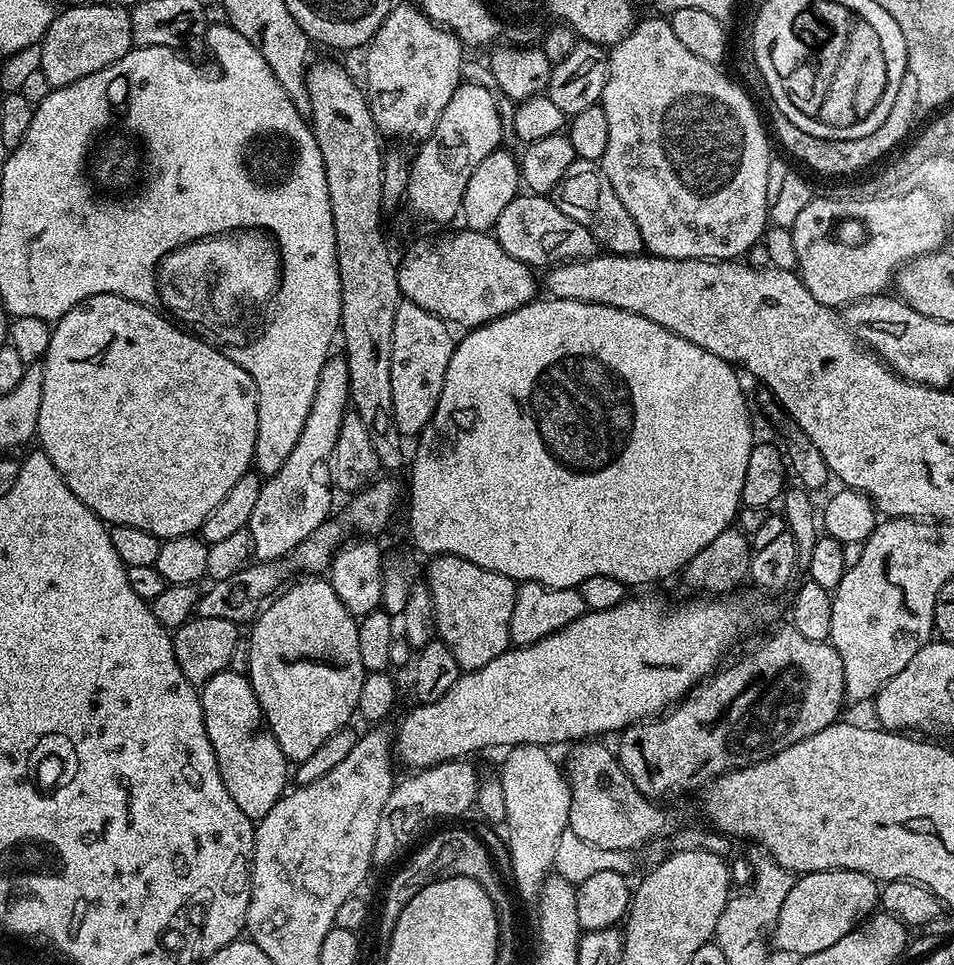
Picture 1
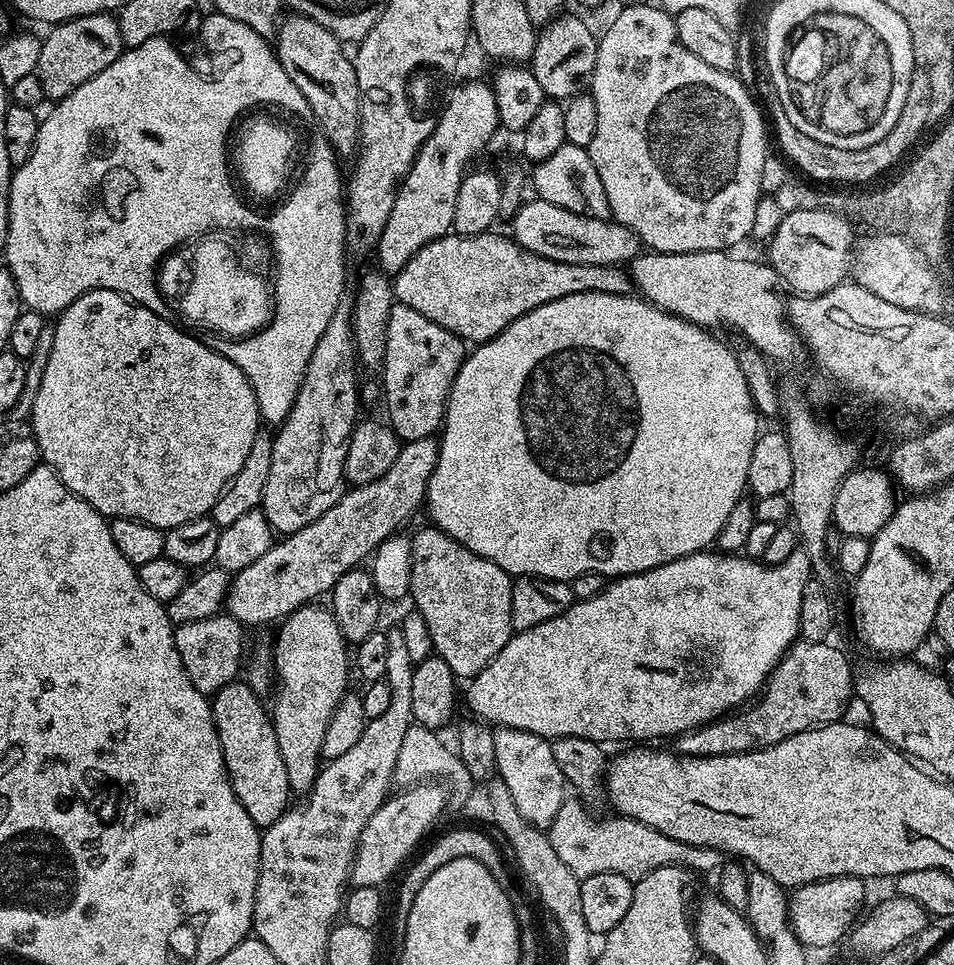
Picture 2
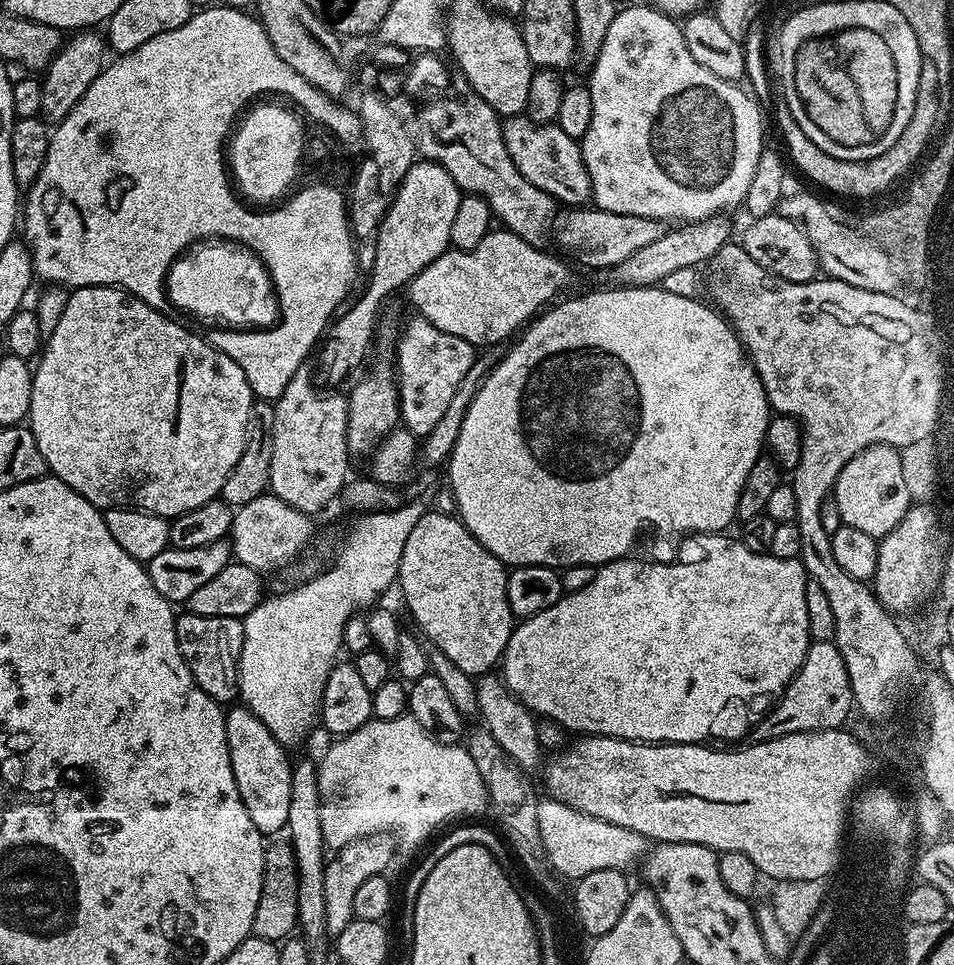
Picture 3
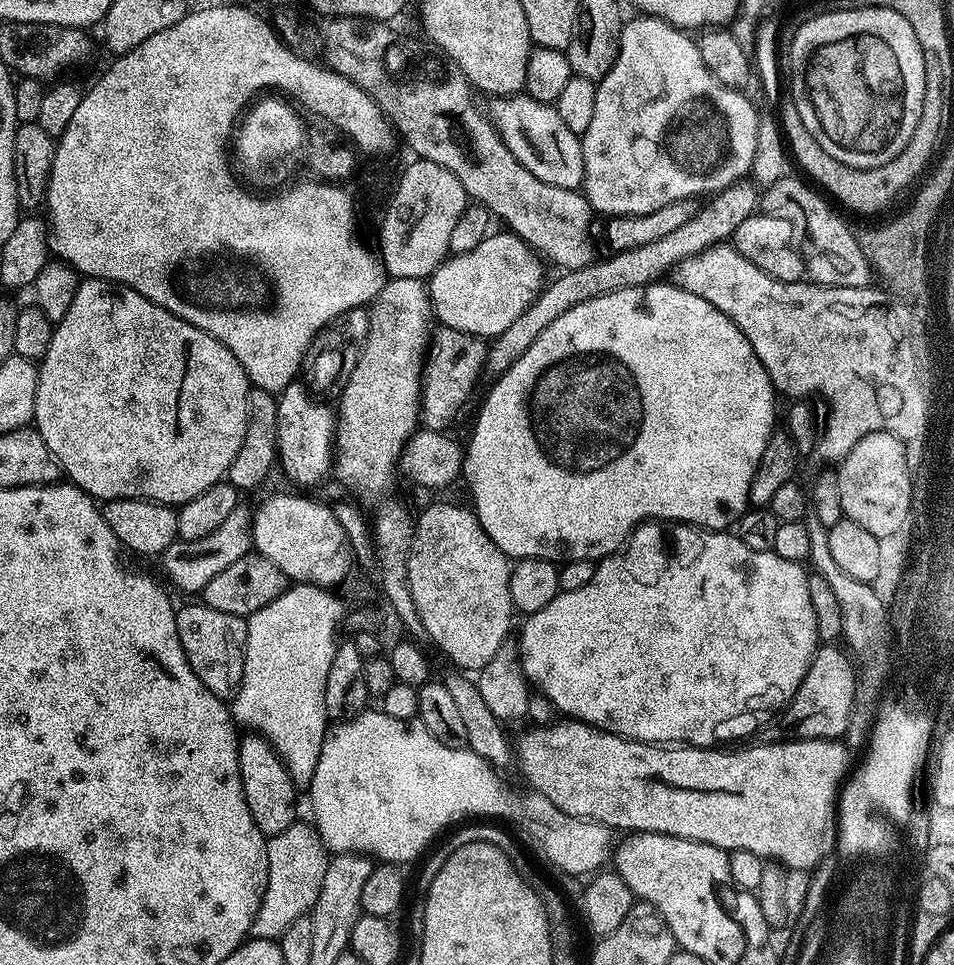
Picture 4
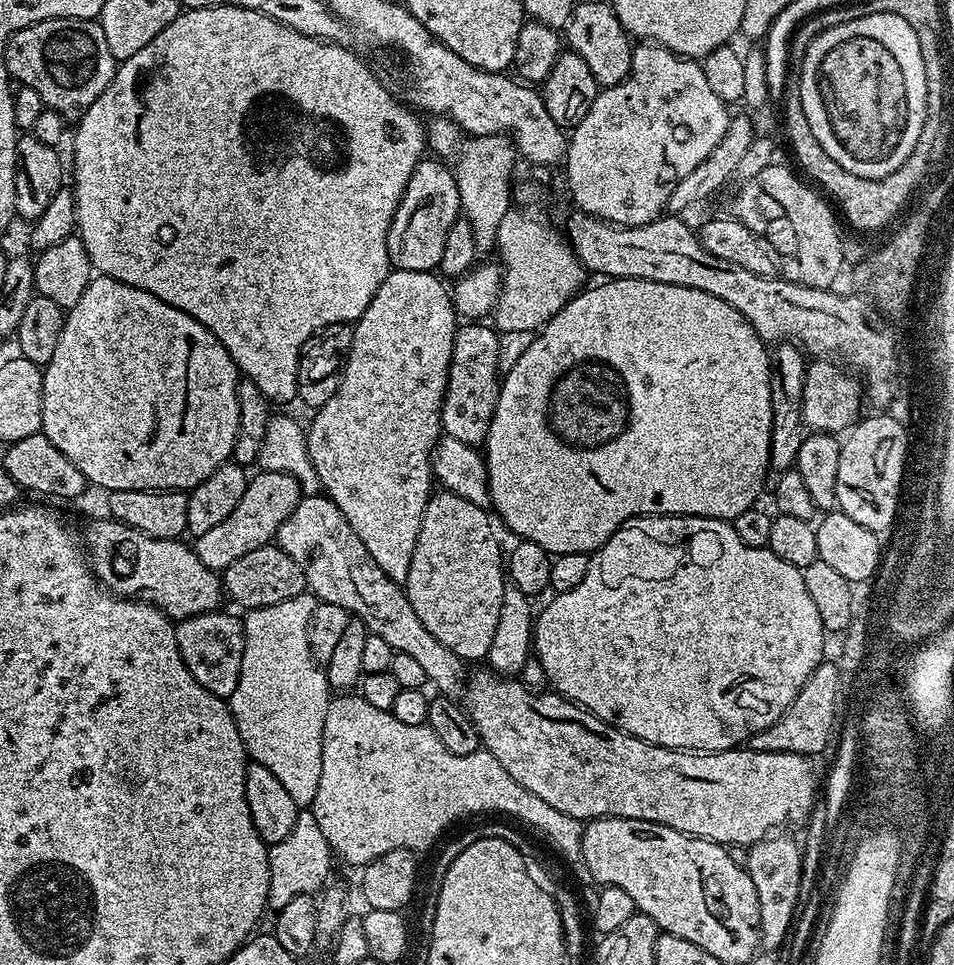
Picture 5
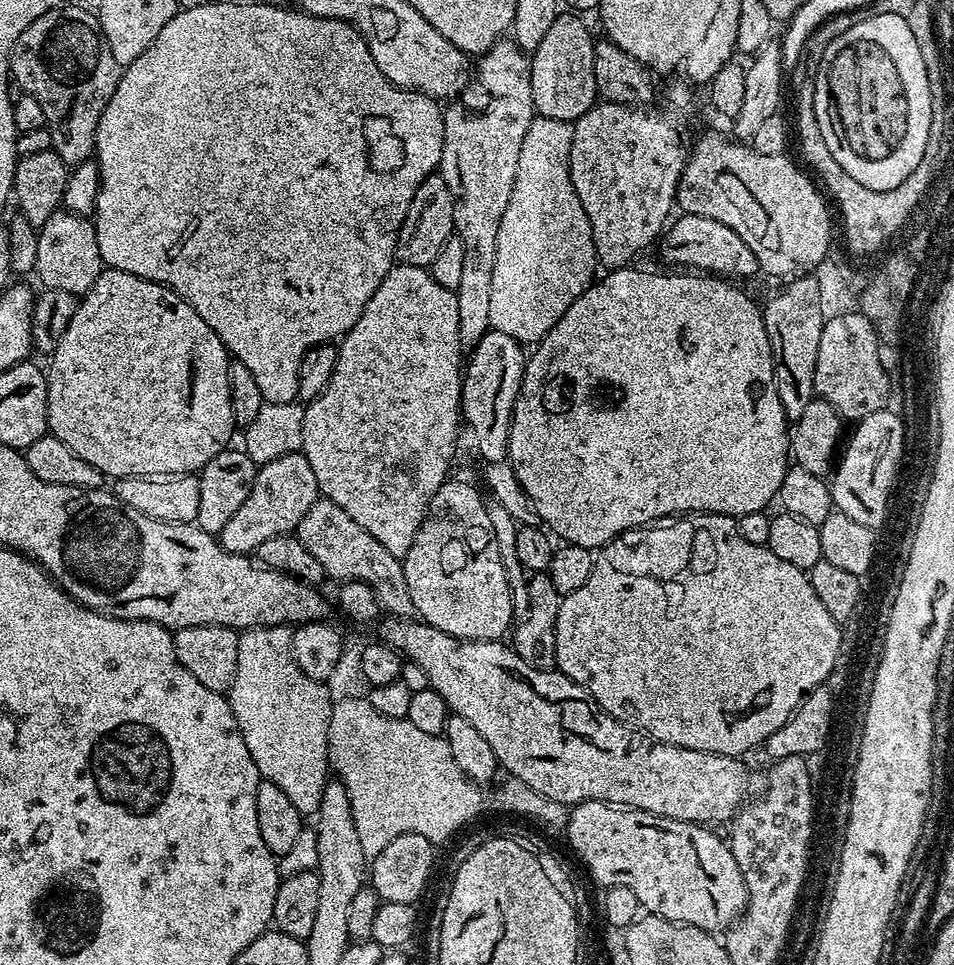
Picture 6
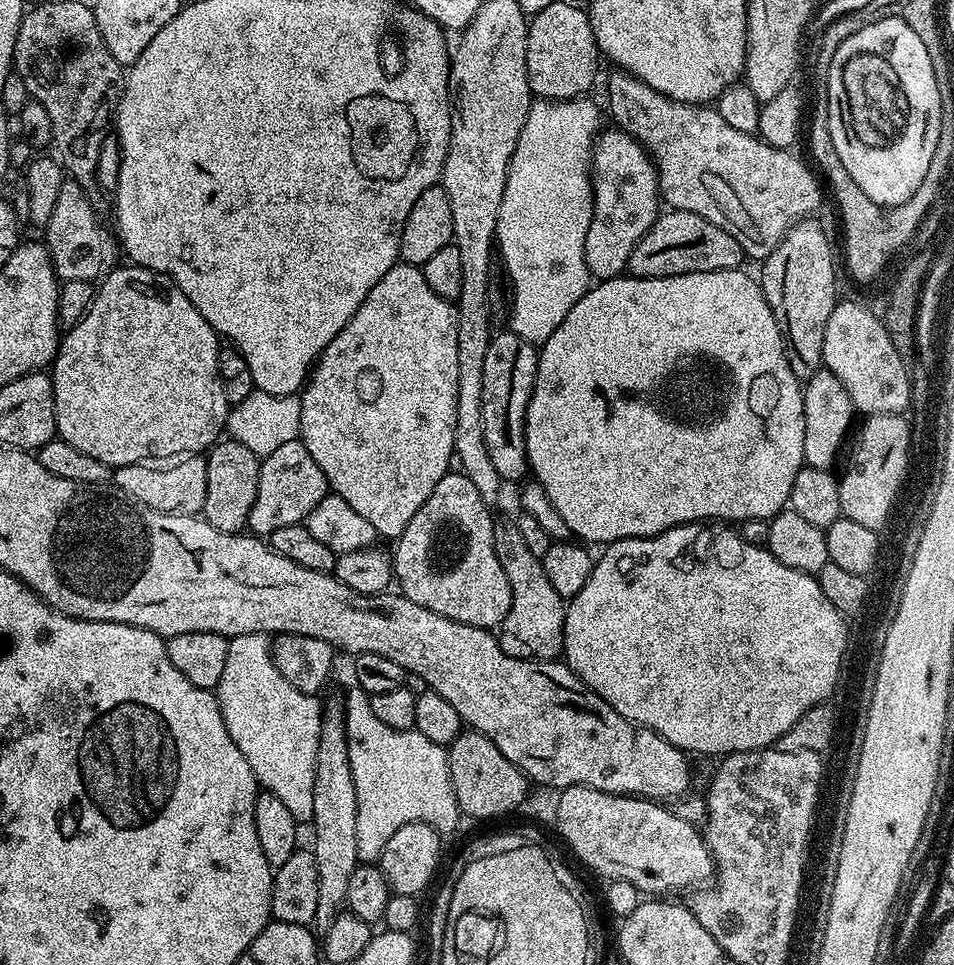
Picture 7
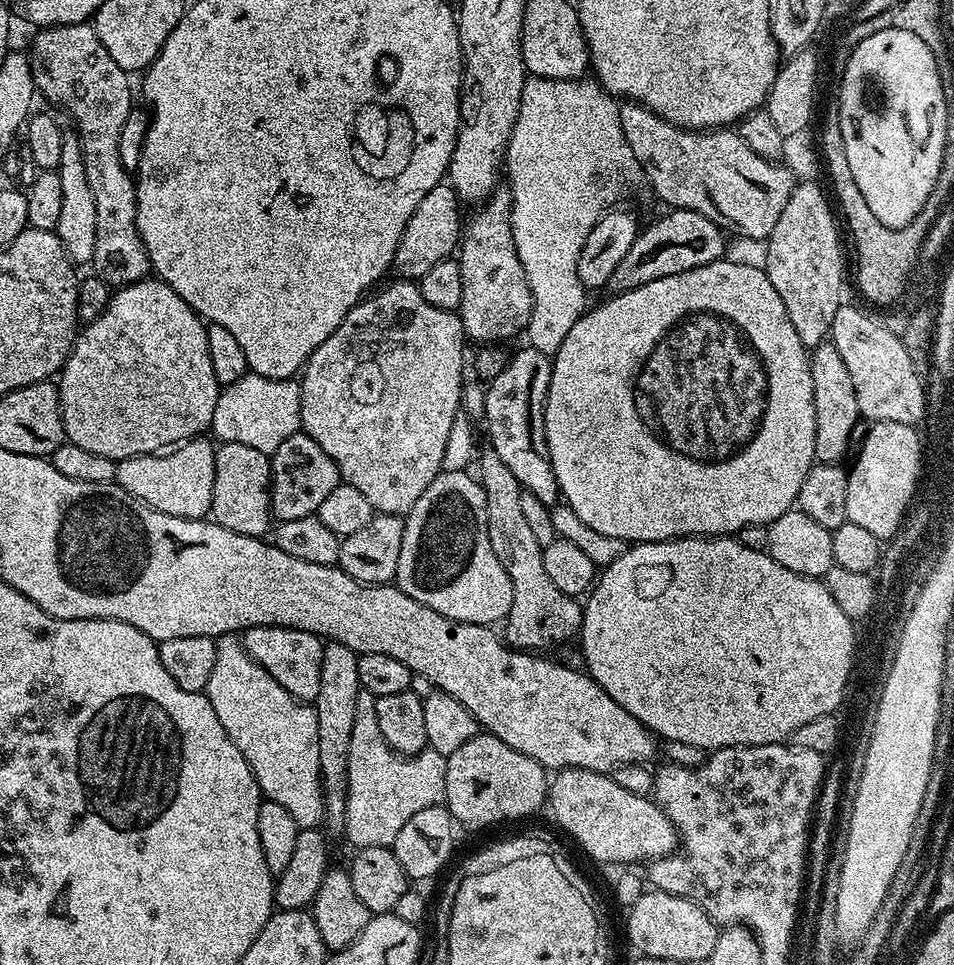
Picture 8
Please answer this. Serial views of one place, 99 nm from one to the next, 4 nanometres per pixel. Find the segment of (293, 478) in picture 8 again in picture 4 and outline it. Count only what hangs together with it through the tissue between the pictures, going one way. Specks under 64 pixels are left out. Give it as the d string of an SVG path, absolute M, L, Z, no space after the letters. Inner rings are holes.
M247 503L237 504L232 513L225 518L222 526L206 538L197 540L177 539L172 545L162 553L164 568L168 576L184 592L203 593L206 582L211 582L215 576L222 574L226 566L231 566L233 562L238 562L238 558L249 555L253 551L252 547L252 522L253 513L248 513Z

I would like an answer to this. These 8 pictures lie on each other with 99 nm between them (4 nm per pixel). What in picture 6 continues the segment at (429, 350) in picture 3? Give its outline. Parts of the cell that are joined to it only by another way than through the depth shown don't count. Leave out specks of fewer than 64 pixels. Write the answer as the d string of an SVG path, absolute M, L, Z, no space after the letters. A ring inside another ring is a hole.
M490 330L467 353L462 368L460 386L460 410L463 423L472 431L472 440L480 451L484 464L505 462L510 438L510 422L518 390L522 386L522 374L526 352L522 345L502 334L502 330Z

